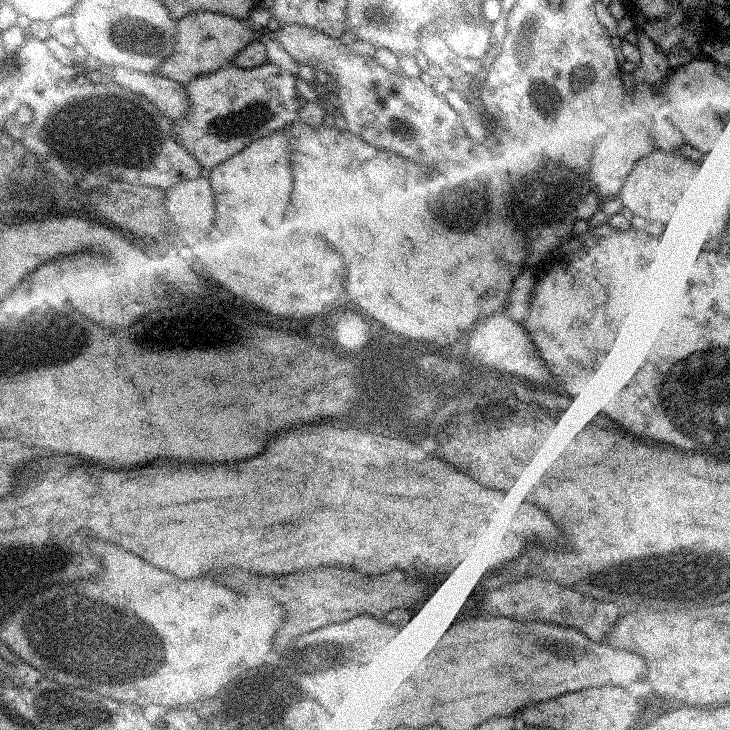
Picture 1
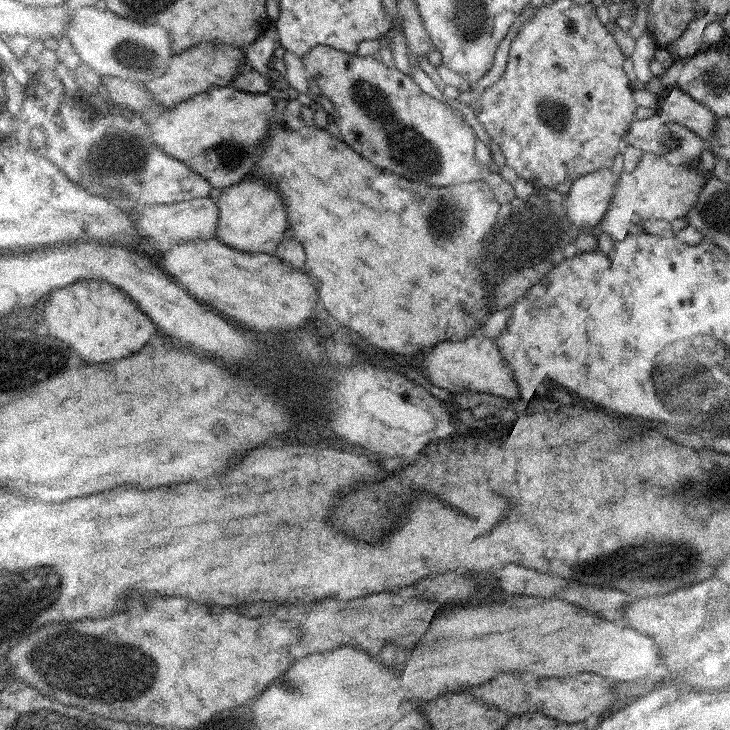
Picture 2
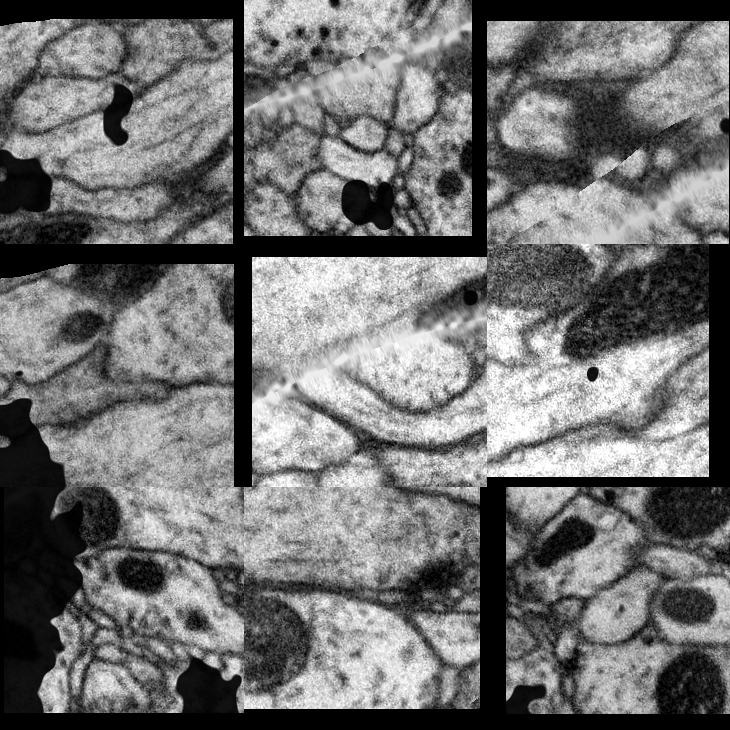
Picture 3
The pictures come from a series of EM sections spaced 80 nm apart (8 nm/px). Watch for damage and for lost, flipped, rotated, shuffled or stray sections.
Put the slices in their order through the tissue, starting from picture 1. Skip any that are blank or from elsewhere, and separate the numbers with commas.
1, 3, 2

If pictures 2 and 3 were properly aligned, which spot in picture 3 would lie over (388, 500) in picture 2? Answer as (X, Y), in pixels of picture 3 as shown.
(531, 41)

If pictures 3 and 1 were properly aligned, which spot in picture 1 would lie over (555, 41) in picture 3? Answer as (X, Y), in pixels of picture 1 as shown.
(375, 474)

